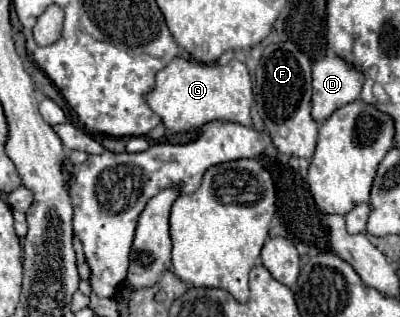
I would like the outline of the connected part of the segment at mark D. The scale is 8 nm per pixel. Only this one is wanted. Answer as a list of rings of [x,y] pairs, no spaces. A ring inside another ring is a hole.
[[[328,55],[312,65],[312,119],[326,121],[336,109],[360,97],[362,73],[354,73],[346,61]]]

